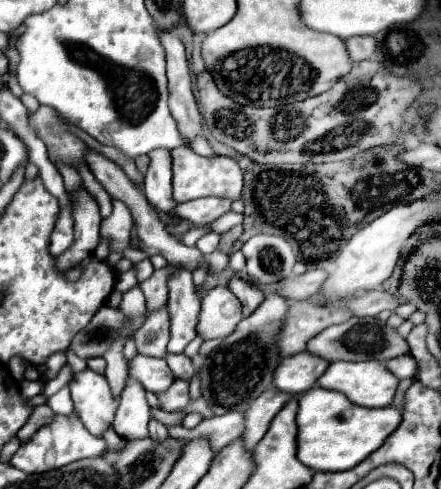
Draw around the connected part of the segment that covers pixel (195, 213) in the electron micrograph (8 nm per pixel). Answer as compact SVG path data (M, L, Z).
M208 196L208 198L198 198L198 200L176 204L172 212L178 218L190 220L194 224L206 224L206 222L212 222L212 220L220 218L228 210L230 210L230 200L228 198Z

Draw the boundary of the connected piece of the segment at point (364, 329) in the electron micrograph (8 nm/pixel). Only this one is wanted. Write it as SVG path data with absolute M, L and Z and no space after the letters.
M352 316L348 322L344 324L336 324L326 328L324 332L320 332L318 336L310 338L306 344L306 352L328 360L328 362L336 362L336 360L348 360L348 362L362 362L362 360L390 360L396 356L402 356L408 352L408 344L404 338L400 338L396 334L396 330L388 328L384 322L378 322L376 318L358 318Z

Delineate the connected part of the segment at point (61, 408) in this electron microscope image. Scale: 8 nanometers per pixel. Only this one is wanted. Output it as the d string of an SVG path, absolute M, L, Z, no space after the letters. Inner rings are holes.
M66 384L60 392L56 392L54 396L48 398L48 406L56 412L56 414L72 414L74 406L70 402L70 386Z

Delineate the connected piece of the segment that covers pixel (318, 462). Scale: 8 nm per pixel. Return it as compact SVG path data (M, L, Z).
M310 388L300 396L300 410L296 416L298 424L298 460L314 472L344 472L360 464L368 454L382 446L400 424L398 408L362 408L340 392Z

